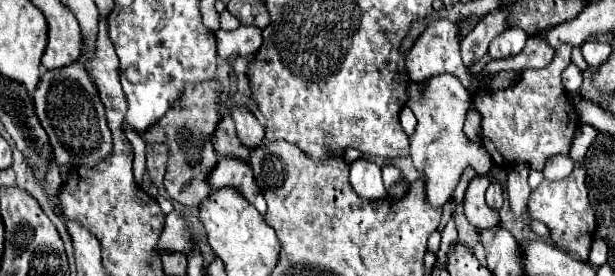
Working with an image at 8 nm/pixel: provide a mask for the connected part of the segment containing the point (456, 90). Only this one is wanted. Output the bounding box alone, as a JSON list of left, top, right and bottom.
[407,74,493,206]

